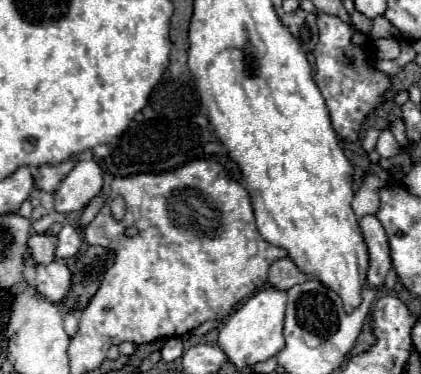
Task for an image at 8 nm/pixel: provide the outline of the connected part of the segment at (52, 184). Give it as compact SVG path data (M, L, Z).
M66 160L56 166L40 166L40 168L32 170L34 186L44 192L54 192L60 186L60 180L64 180L64 176L72 170L72 164L74 164L74 160Z

